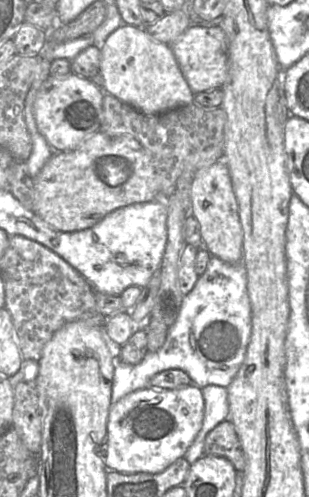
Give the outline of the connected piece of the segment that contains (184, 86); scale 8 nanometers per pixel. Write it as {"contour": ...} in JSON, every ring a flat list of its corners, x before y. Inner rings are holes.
{"contour":[[123,24,106,39,100,51,103,91,137,111,154,115,194,103,191,91,170,45,154,40,143,27]]}

